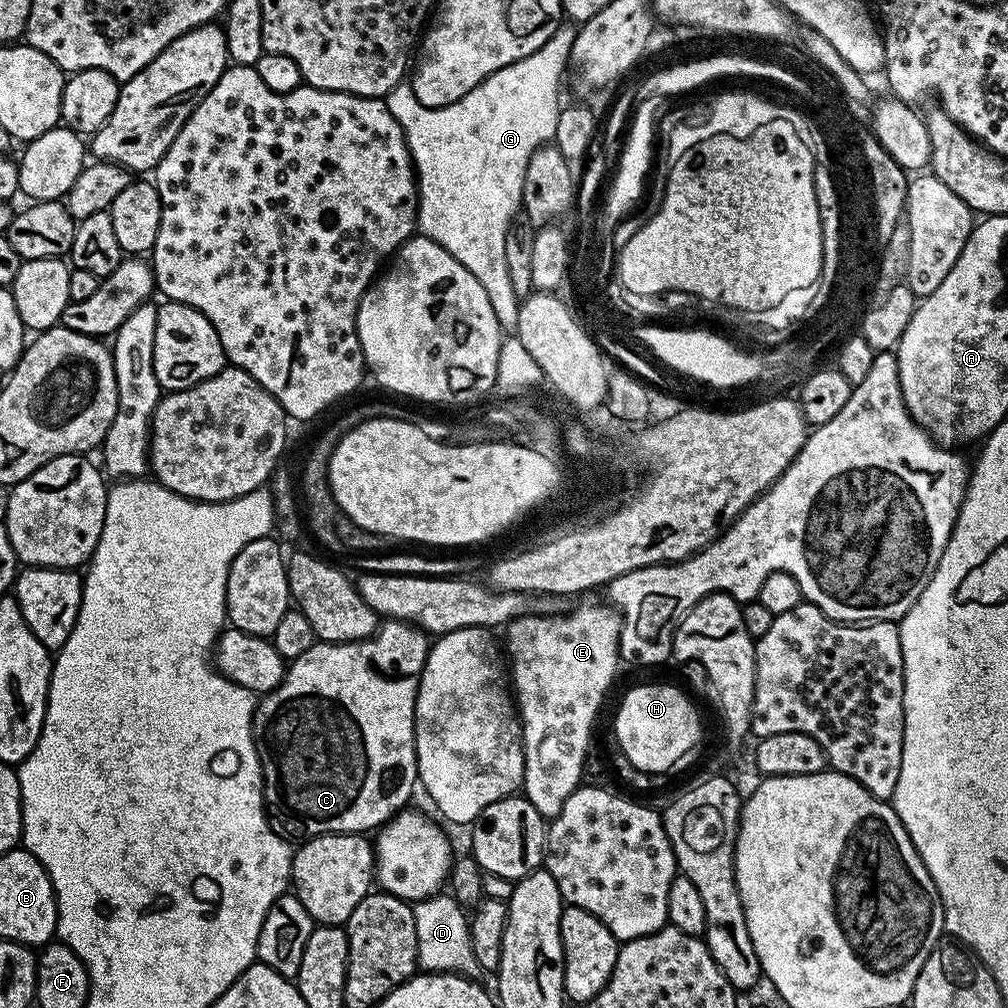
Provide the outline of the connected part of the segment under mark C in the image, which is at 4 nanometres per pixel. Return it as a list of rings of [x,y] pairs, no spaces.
[[[385,619],[372,636],[364,640],[355,640],[345,644],[317,642],[306,650],[297,660],[287,665],[284,680],[274,691],[267,693],[257,703],[252,717],[252,736],[256,739],[256,753],[260,759],[260,769],[264,779],[264,807],[268,819],[277,832],[287,833],[289,837],[311,838],[326,836],[330,832],[350,832],[368,834],[388,823],[418,788],[416,774],[416,695],[420,689],[420,676],[424,672],[424,664],[428,661],[430,647],[429,633],[415,624],[407,624],[404,620]]]

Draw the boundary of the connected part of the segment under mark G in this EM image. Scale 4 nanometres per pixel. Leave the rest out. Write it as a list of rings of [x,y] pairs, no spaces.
[[[568,27],[557,28],[541,48],[534,50],[534,54],[510,66],[502,66],[502,70],[487,76],[470,90],[470,94],[458,98],[458,102],[450,102],[450,106],[422,106],[422,102],[414,98],[414,90],[408,82],[395,84],[386,97],[390,114],[394,114],[398,126],[402,126],[416,170],[419,231],[440,243],[455,260],[466,266],[466,270],[470,270],[470,274],[474,274],[474,278],[478,278],[482,290],[486,290],[486,298],[490,298],[490,306],[494,306],[494,314],[504,326],[515,325],[522,303],[521,297],[514,294],[506,270],[506,234],[521,211],[522,182],[534,150],[555,138],[562,109],[560,79],[564,76],[564,67],[569,67],[576,37],[576,28]]]

